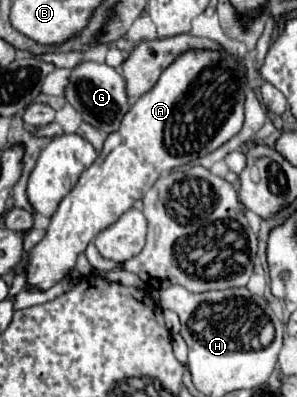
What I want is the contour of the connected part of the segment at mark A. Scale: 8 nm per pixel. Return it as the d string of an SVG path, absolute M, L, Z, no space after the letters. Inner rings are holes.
M225 48L187 50L179 54L163 70L157 84L129 108L119 130L107 136L97 160L61 200L57 212L51 216L45 238L31 252L27 284L47 290L63 280L97 232L113 224L135 200L141 200L163 170L173 170L207 156L233 138L243 126L245 82L245 68Z

